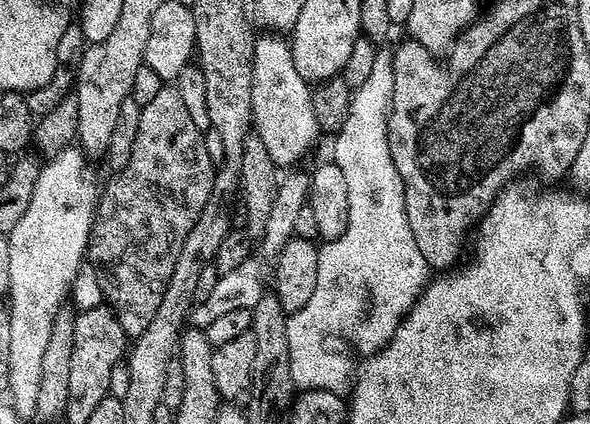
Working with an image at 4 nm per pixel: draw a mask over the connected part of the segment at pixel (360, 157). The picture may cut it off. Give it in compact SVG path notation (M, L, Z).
M378 50L376 62L373 63L364 85L353 88L347 120L332 139L332 161L340 169L340 173L344 173L344 182L348 184L348 225L341 237L323 242L319 246L316 289L312 297L308 297L308 305L293 312L286 321L292 381L295 388L304 391L324 389L345 392L351 386L356 368L362 360L376 354L394 336L410 311L410 306L422 294L422 289L428 282L426 262L424 257L420 257L420 249L416 249L412 229L408 229L402 178L400 173L396 173L396 165L388 149L386 117L390 113L394 84L393 60L393 50Z

